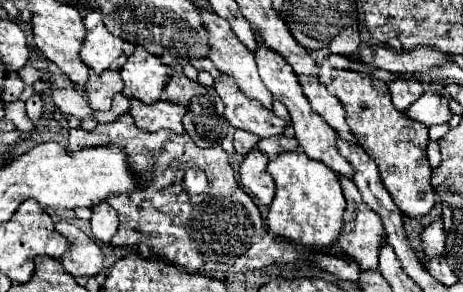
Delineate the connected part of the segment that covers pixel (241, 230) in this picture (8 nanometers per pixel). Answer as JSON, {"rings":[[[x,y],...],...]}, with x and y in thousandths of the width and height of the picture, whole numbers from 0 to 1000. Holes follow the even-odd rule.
{"rings":[[[270,387],[244,421],[214,421],[201,449],[153,442],[145,510],[149,524],[162,524],[184,503],[222,503],[235,490],[270,503],[270,531],[279,531],[279,572],[287,572],[296,599],[330,586],[322,640],[305,640],[305,654],[287,654],[287,668],[235,668],[231,695],[257,736],[257,784],[240,818],[244,839],[317,839],[335,873],[404,914],[408,928],[438,935],[529,935],[594,901],[629,908],[650,887],[624,825],[577,791],[555,702],[508,620],[490,524],[473,497],[434,510],[404,455],[382,462],[356,442],[335,455],[305,449],[296,442],[287,401]],[[413,572],[443,586],[447,599],[451,634],[438,661],[408,661],[395,634],[400,592]]]}

